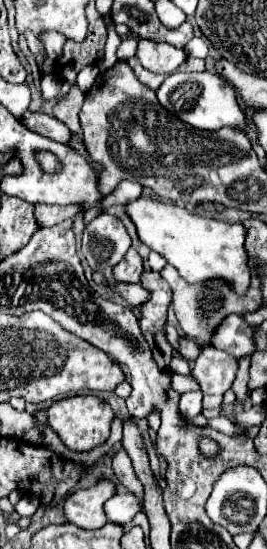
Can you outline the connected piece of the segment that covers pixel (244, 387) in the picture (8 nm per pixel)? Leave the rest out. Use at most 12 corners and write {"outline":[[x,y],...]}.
{"outline":[[250,356],[239,360],[231,387],[237,401],[244,402],[249,393]]}

